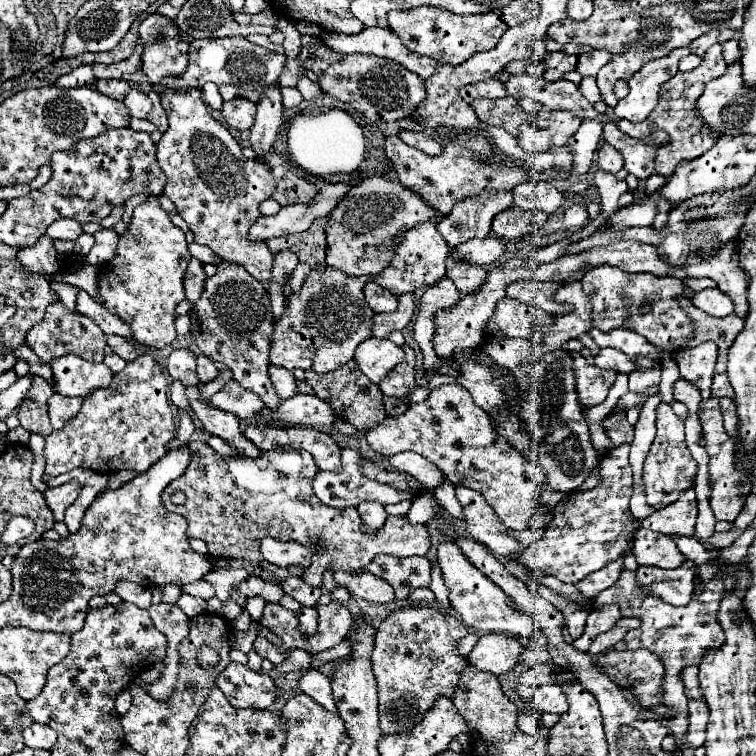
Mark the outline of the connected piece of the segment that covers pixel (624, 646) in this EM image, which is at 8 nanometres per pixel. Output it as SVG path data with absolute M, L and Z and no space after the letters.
M722 565L718 569L718 575L712 581L708 581L706 585L702 581L698 581L698 591L694 593L692 601L686 607L672 607L672 605L664 603L660 597L654 597L646 589L642 589L636 581L636 571L624 569L620 579L612 587L602 591L594 603L594 607L604 607L610 603L616 603L626 617L632 617L632 615L640 617L640 621L642 621L640 628L629 630L624 639L614 645L614 649L616 651L654 649L654 653L658 653L662 657L662 661L666 665L666 693L664 693L662 701L666 701L666 705L670 705L672 709L678 709L678 717L674 717L674 721L664 721L664 725L680 741L684 741L684 733L688 729L688 699L684 695L684 683L680 679L680 673L688 665L700 665L706 649L708 651L716 649L716 647L720 649L722 643L726 641L722 627L718 623L718 609L720 609L724 591L726 591L722 573L726 573L726 565Z

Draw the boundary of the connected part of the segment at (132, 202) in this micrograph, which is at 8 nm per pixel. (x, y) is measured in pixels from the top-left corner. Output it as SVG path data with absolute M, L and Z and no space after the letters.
M134 195L134 197L130 197L130 199L126 201L126 205L124 205L124 215L122 215L122 221L124 221L124 223L130 223L134 207L136 207L136 205L140 205L140 203L144 203L146 199L148 199L146 195Z

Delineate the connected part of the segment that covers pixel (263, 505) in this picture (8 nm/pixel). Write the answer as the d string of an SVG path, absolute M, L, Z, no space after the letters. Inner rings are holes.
M190 441L188 449L192 459L186 473L162 491L162 503L170 513L186 517L186 535L190 539L202 539L208 545L208 561L212 569L244 567L250 575L280 583L290 573L262 561L258 545L262 537L282 537L286 541L298 539L308 547L322 549L322 553L313 555L310 566L305 570L302 579L306 583L320 587L322 573L330 569L336 583L346 587L354 597L368 603L388 603L394 601L394 591L386 585L386 581L366 571L366 565L380 553L410 557L426 555L430 549L426 525L412 525L404 515L388 515L386 525L374 537L366 537L358 529L356 509L332 509L318 501L312 491L312 479L318 473L318 467L306 451L274 449L264 451L258 459L246 459L222 457L202 441ZM174 491L186 493L188 499L184 505L174 505L170 501Z

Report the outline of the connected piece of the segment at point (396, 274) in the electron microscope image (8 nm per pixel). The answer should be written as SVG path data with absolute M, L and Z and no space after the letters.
M426 221L422 225L416 225L404 235L402 245L396 247L396 255L390 261L390 265L376 277L376 283L388 289L394 295L402 295L408 291L420 291L428 285L434 285L438 279L446 273L446 257L450 247L436 231L436 221Z

